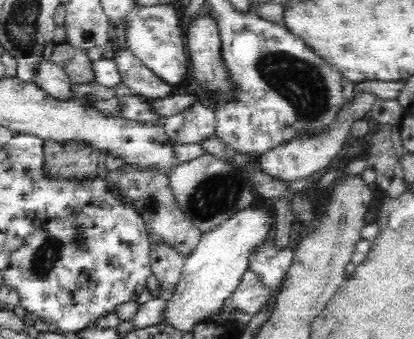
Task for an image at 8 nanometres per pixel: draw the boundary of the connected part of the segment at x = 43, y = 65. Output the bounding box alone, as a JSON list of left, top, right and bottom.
[32,59,73,100]

